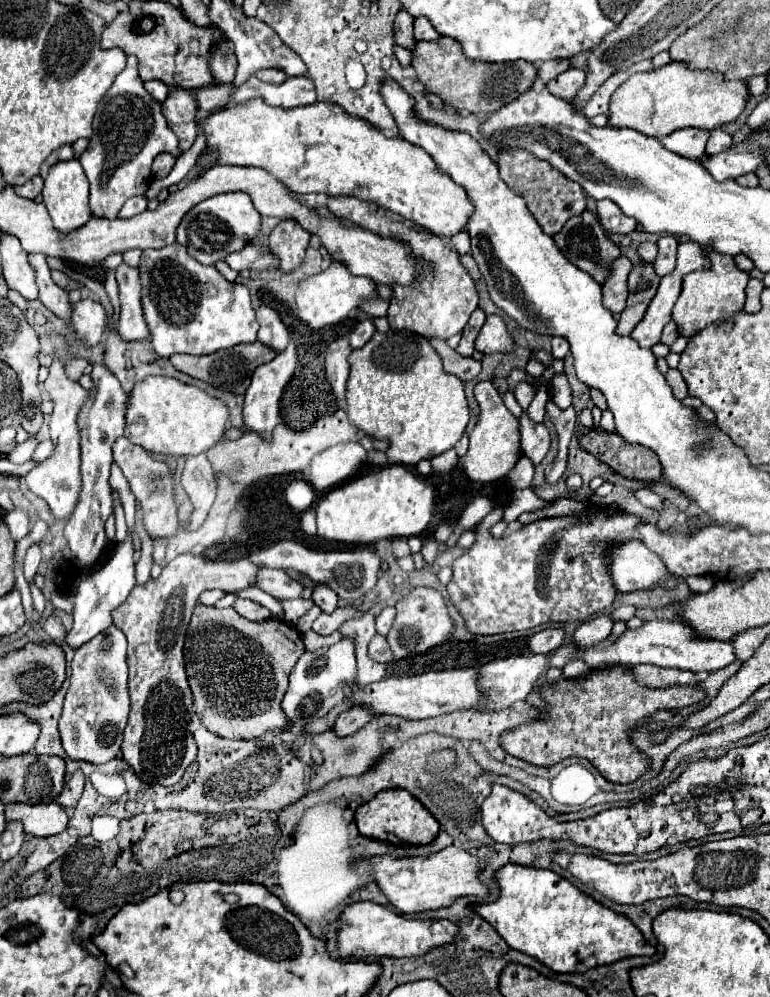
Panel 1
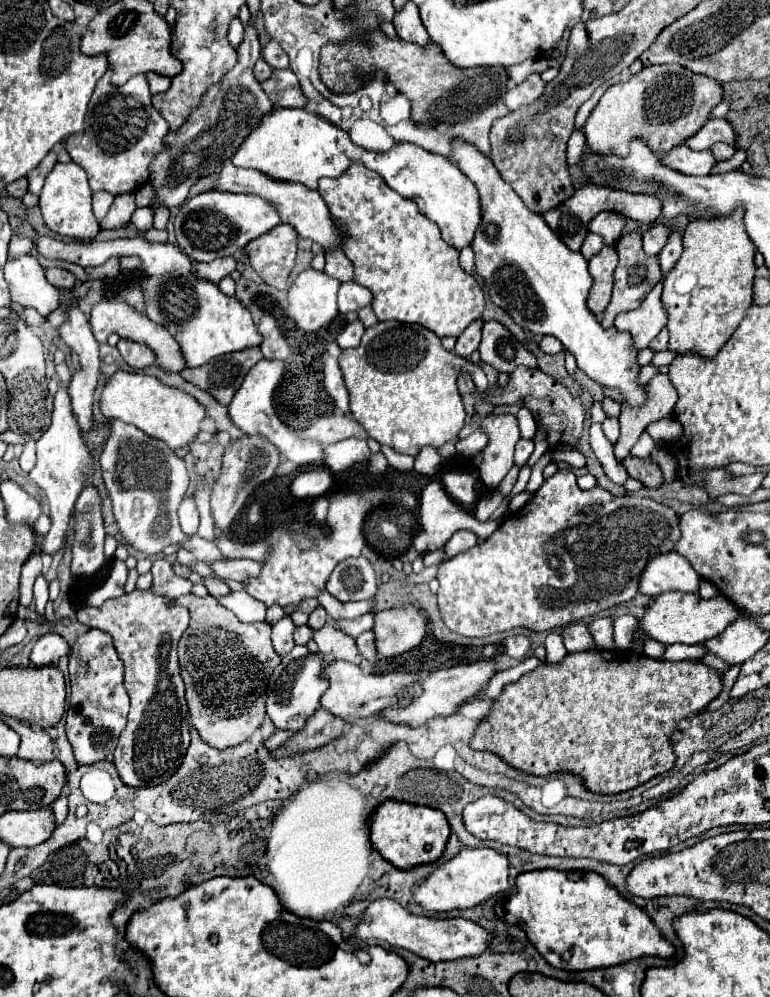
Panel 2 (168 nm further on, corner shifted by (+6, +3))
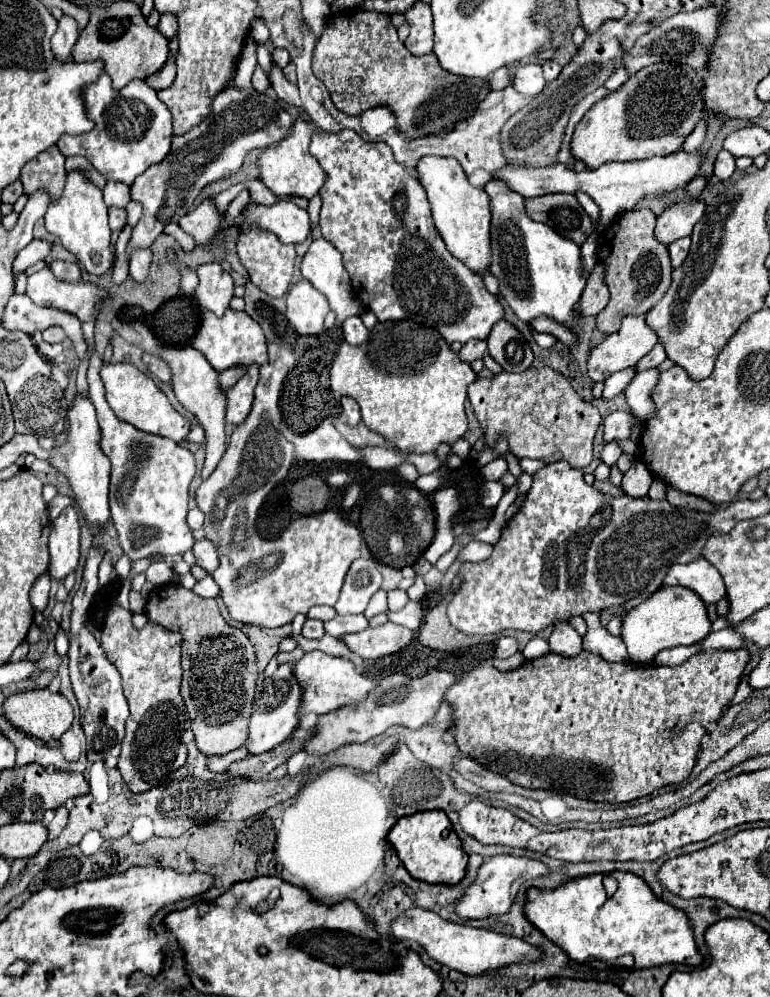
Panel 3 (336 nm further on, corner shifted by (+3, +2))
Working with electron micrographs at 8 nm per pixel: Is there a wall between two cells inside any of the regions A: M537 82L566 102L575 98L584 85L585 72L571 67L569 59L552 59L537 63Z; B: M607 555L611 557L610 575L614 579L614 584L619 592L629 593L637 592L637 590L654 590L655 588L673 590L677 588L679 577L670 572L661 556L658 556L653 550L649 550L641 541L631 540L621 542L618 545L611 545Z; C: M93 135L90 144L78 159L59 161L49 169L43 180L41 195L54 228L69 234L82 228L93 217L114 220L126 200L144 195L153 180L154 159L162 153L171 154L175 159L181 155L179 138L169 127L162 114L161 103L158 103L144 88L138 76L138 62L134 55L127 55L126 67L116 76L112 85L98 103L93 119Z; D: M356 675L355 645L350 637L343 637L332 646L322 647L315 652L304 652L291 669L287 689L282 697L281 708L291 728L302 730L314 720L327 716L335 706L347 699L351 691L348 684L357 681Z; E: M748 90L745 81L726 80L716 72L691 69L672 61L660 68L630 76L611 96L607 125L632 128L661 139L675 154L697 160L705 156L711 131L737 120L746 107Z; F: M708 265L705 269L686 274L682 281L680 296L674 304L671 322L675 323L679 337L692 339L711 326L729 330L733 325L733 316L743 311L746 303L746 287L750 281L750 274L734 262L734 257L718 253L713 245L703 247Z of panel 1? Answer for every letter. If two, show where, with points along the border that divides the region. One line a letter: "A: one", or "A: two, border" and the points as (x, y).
A: two, border (571, 67), (552, 77), (545, 85)
B: one
C: two, border (77, 159), (88, 180), (88, 202), (93, 216)
D: one
E: two, border (710, 131), (699, 127), (682, 127), (661, 139)
F: one

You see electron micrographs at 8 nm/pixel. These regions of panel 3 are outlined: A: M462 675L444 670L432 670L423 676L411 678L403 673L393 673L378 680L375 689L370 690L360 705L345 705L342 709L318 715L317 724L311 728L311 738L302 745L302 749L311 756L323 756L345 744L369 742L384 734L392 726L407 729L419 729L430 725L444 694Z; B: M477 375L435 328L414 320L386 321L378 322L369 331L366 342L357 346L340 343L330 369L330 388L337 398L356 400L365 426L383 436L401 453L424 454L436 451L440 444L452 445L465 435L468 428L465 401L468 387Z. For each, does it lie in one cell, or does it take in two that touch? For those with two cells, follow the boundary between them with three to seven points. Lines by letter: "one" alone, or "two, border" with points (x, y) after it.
A: one
B: one

